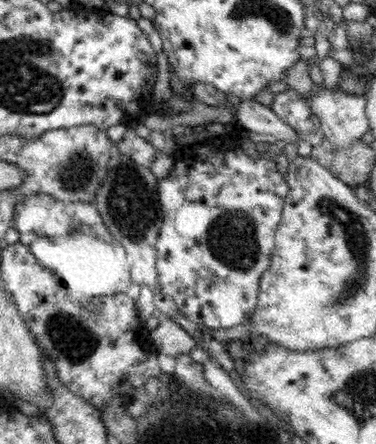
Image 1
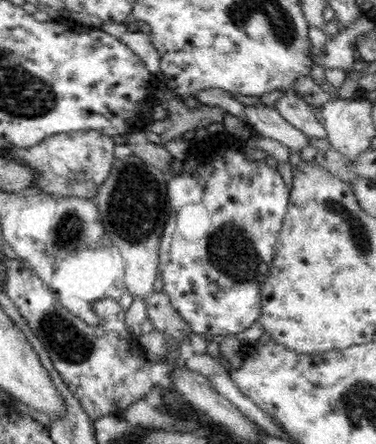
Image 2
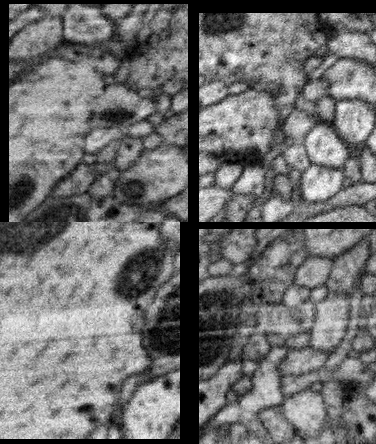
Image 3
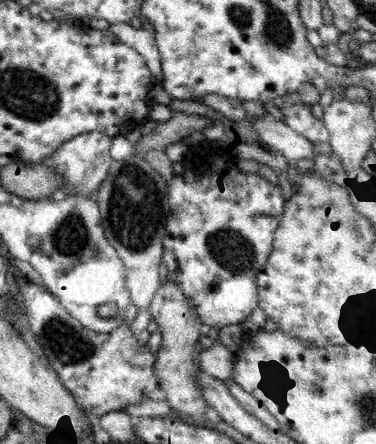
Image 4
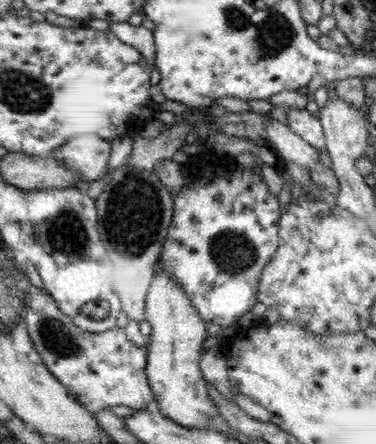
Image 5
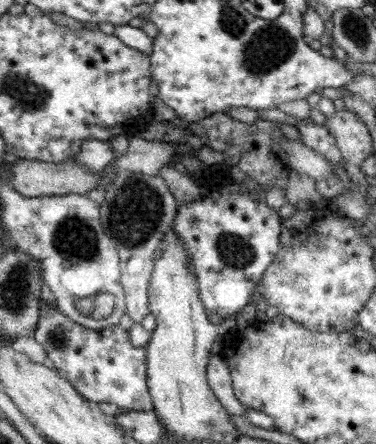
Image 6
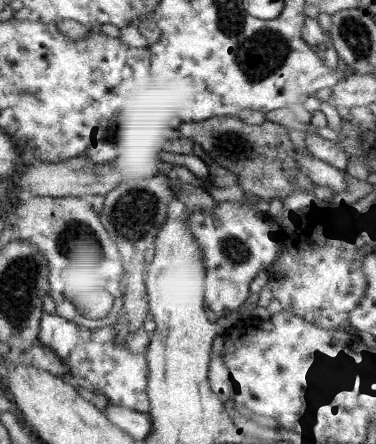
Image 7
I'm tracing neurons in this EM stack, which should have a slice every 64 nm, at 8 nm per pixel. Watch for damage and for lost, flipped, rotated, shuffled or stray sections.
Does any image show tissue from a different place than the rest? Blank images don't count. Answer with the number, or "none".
3

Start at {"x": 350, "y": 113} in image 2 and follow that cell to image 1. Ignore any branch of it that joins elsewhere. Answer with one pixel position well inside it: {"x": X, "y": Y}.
{"x": 342, "y": 119}

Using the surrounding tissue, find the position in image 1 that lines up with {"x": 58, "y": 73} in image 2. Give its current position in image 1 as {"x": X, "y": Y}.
{"x": 67, "y": 65}

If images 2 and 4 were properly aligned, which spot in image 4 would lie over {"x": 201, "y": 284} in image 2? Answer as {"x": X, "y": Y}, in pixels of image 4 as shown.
{"x": 203, "y": 279}

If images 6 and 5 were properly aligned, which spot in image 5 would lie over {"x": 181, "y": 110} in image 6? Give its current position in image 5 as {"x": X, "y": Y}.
{"x": 182, "y": 105}

